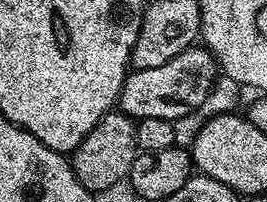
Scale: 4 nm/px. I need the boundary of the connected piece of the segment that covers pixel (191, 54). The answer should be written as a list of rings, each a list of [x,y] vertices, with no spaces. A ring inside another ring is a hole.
[[[204,45],[188,46],[179,56],[159,64],[159,68],[143,68],[126,73],[119,99],[120,113],[134,120],[158,118],[173,123],[177,118],[198,110],[219,77],[219,67]]]

